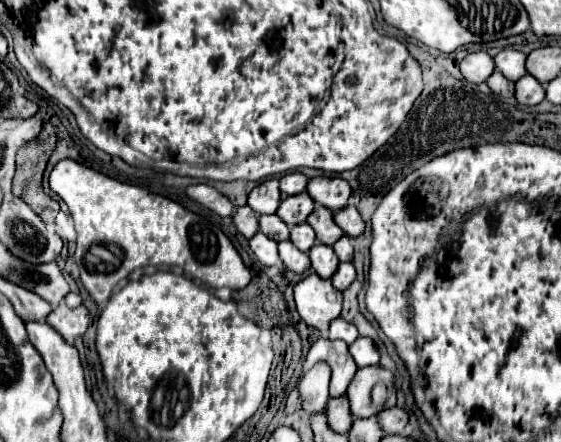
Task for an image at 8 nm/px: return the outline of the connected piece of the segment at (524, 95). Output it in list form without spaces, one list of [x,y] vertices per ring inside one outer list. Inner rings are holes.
[[[525,74],[523,78],[519,78],[515,82],[515,98],[519,100],[519,104],[527,104],[527,106],[535,106],[545,98],[545,86],[537,80],[531,78],[531,74]]]

